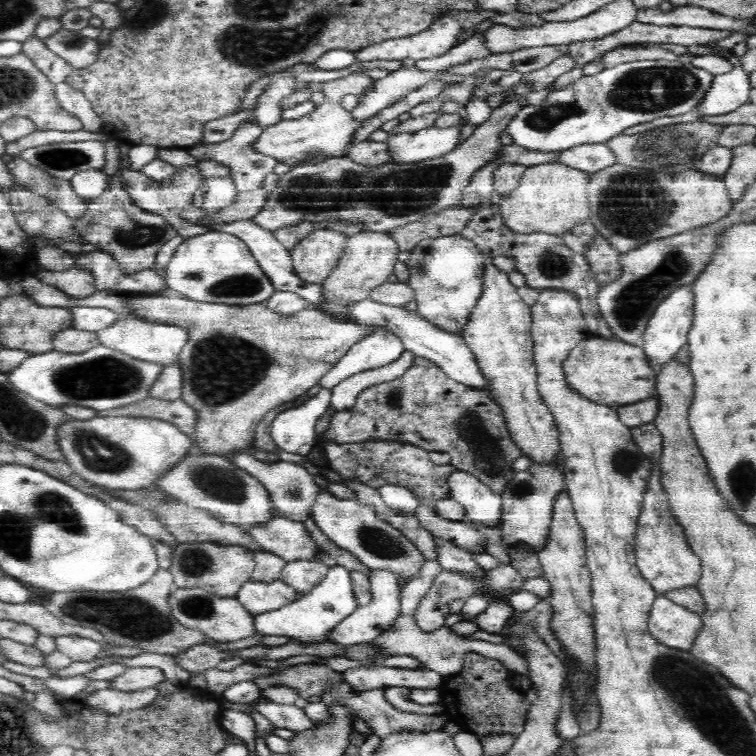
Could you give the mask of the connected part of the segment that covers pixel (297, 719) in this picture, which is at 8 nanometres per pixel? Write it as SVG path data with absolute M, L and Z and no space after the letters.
M257 700L258 712L274 723L277 728L288 728L288 730L300 730L308 728L311 724L310 716L307 716L304 709L295 705L270 704Z

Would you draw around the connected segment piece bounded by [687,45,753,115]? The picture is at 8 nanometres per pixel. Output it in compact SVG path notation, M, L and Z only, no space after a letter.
M705 45L687 47L692 54L717 55L727 59L735 65L734 70L728 74L715 76L712 89L708 90L706 100L698 106L698 111L707 115L726 114L734 112L737 108L744 106L750 98L752 82L750 76L742 67L740 57L733 51L720 49L720 47L710 47Z

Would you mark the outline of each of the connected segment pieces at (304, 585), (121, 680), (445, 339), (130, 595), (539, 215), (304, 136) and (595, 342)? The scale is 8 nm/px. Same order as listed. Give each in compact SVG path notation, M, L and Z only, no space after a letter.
M304 560L288 561L281 573L281 580L301 593L307 593L320 584L332 570L321 562Z
M126 667L124 672L114 676L108 682L108 688L120 690L120 692L132 692L142 688L157 686L159 682L166 680L165 674L158 667Z
M370 298L352 308L352 321L366 327L376 323L383 324L391 329L392 333L401 338L401 343L406 350L439 364L444 369L444 372L454 380L462 381L462 383L474 387L487 388L478 363L461 335L448 334L438 330L433 324L424 320L418 311L406 310L404 306L382 304Z
M160 570L152 580L128 592L107 593L100 591L52 592L46 608L64 623L84 626L100 632L103 644L124 648L137 648L144 652L172 654L182 647L204 643L204 634L183 626L172 613L168 600L174 591L173 576Z
M554 162L527 167L516 188L501 196L496 204L504 226L518 234L547 232L560 235L572 226L584 223L591 212L589 176L589 173Z
M355 73L346 74L331 82L325 89L327 99L312 112L296 120L278 121L263 129L259 136L255 150L270 156L276 163L285 164L290 168L312 164L319 159L347 158L354 146L359 144L360 130L372 122L377 114L356 118L351 110L342 108L339 98L348 94L360 94L366 92L372 84L372 80Z
M592 335L582 340L564 360L564 371L567 372L568 383L576 391L615 409L655 397L656 368L648 360L647 352L638 344L620 338L607 339Z

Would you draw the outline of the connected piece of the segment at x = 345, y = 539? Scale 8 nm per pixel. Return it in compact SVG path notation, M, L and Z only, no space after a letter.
M324 490L313 508L312 519L332 541L358 556L370 569L388 571L404 582L424 575L429 562L425 555L398 528L378 518L372 507L340 500Z

